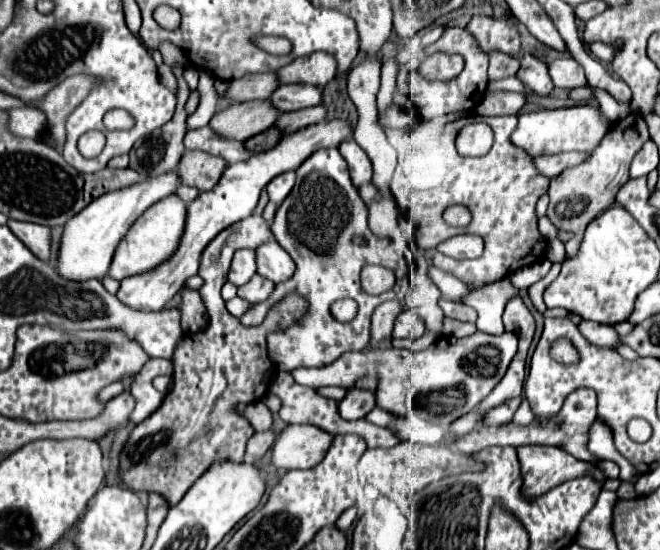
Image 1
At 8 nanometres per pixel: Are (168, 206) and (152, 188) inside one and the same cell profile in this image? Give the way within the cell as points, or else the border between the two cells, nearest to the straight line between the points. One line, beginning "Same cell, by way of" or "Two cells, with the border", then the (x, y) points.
Two cells, with the border (111, 262), (119, 241), (129, 232), (129, 227), (149, 207), (157, 204), (157, 201), (160, 201), (163, 197), (175, 194)

